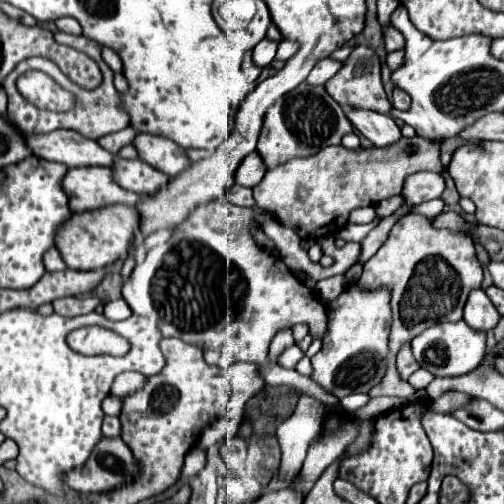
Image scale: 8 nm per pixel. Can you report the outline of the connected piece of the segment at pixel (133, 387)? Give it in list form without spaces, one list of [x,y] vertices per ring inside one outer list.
[[[123,372],[113,382],[111,394],[115,394],[115,396],[129,396],[129,394],[141,390],[145,386],[145,382],[147,382],[147,378],[143,374],[139,374],[139,372]]]

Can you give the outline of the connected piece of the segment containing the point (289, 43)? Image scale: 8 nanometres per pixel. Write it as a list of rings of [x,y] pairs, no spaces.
[[[283,40],[281,44],[279,44],[279,50],[277,50],[277,60],[289,60],[295,52],[299,50],[299,46],[297,46],[297,42],[293,42],[293,40]]]

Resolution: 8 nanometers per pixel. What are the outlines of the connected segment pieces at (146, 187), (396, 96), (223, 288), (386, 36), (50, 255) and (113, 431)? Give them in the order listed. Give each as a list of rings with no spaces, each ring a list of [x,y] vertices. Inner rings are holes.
[[[119,158],[113,166],[117,184],[121,184],[125,190],[133,190],[141,196],[151,196],[155,192],[159,192],[161,188],[165,188],[165,184],[169,182],[167,174],[161,174],[159,170],[155,170],[153,166],[149,166],[147,162],[135,158],[135,160],[123,160]]]
[[[395,88],[395,92],[393,92],[393,108],[397,108],[397,110],[409,110],[409,106],[411,106],[409,94],[399,90],[399,88]]]
[[[221,198],[221,200],[209,202],[207,206],[199,206],[199,208],[195,208],[195,210],[191,212],[191,216],[189,216],[189,218],[187,218],[185,222],[181,222],[181,224],[179,224],[179,226],[175,228],[173,236],[171,236],[171,238],[169,238],[169,240],[167,240],[167,242],[165,242],[163,246],[157,246],[157,248],[153,248],[153,250],[151,250],[149,254],[147,254],[145,262],[141,262],[141,264],[137,264],[137,266],[135,266],[133,274],[131,274],[131,276],[129,276],[127,280],[125,280],[125,284],[123,284],[123,290],[121,290],[121,292],[123,292],[123,298],[125,298],[125,302],[129,304],[129,308],[133,310],[133,314],[139,314],[139,316],[145,316],[145,318],[151,318],[153,322],[157,322],[157,326],[159,326],[159,330],[161,330],[161,334],[163,334],[163,336],[175,336],[175,338],[181,338],[183,342],[189,342],[189,344],[193,344],[193,346],[199,346],[201,350],[215,350],[215,352],[221,352],[221,348],[217,348],[217,346],[221,344],[221,340],[223,340],[223,346],[225,346],[225,342],[229,340],[229,336],[239,336],[239,338],[241,338],[241,336],[245,336],[245,354],[249,354],[249,356],[245,356],[245,362],[253,362],[253,364],[259,364],[259,366],[261,366],[261,372],[263,372],[263,376],[265,376],[265,382],[267,382],[269,386],[291,386],[291,388],[297,388],[299,392],[307,392],[309,396],[321,398],[321,402],[327,402],[327,406],[333,406],[333,404],[337,404],[337,400],[335,400],[333,396],[329,396],[329,394],[327,394],[327,392],[325,392],[323,388],[317,388],[317,386],[313,386],[313,384],[311,384],[311,380],[309,380],[307,376],[301,376],[301,374],[297,374],[297,372],[291,372],[291,370],[287,370],[287,368],[281,368],[281,366],[275,366],[275,364],[269,364],[269,362],[267,362],[267,350],[269,350],[269,344],[271,344],[273,336],[275,336],[275,334],[277,334],[279,330],[285,330],[285,328],[293,328],[295,324],[307,324],[307,326],[309,326],[309,334],[311,334],[313,338],[325,338],[325,334],[327,334],[327,322],[329,322],[329,318],[327,318],[327,306],[325,306],[325,304],[321,302],[319,294],[317,294],[315,290],[309,290],[309,288],[305,286],[305,282],[301,282],[301,280],[299,280],[299,278],[297,278],[297,276],[295,276],[295,274],[293,274],[293,272],[291,272],[291,270],[289,270],[289,268],[285,266],[285,262],[283,262],[281,258],[275,258],[275,256],[271,256],[271,254],[265,254],[265,252],[263,252],[263,248],[259,248],[259,246],[257,246],[257,242],[255,242],[255,240],[251,238],[251,234],[249,234],[249,228],[247,228],[247,220],[251,220],[251,218],[253,218],[253,212],[251,212],[251,208],[239,208],[239,206],[231,204],[231,202],[227,200],[227,198]],[[211,328],[221,328],[221,330],[223,330],[223,334],[225,334],[225,338],[221,338],[221,340],[219,340],[217,344],[211,344],[211,342],[213,342],[213,336],[209,336],[209,330],[211,330]]]
[[[383,26],[383,40],[385,40],[385,50],[393,52],[393,50],[403,49],[405,47],[405,39],[401,32],[393,26]]]
[[[49,248],[45,252],[43,264],[45,264],[45,270],[47,272],[59,272],[59,270],[65,270],[67,268],[65,262],[63,262],[63,258],[61,258],[61,254],[59,254],[59,250],[55,250],[55,248]]]
[[[105,416],[103,420],[103,430],[107,430],[107,438],[117,438],[121,436],[121,422],[115,416]]]

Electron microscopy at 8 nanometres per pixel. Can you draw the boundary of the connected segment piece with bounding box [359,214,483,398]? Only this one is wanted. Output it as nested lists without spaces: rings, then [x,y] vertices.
[[[409,214],[401,218],[389,232],[387,242],[377,250],[377,254],[363,264],[363,276],[359,278],[359,288],[361,290],[377,290],[379,286],[387,286],[391,292],[391,312],[393,312],[393,322],[391,322],[391,332],[389,332],[389,362],[385,368],[385,378],[381,384],[377,384],[373,390],[369,390],[369,396],[399,396],[399,398],[409,398],[411,394],[417,394],[417,390],[401,382],[397,370],[395,370],[395,356],[401,346],[409,344],[415,336],[419,336],[423,330],[435,326],[437,322],[457,322],[463,318],[463,306],[469,298],[471,290],[481,288],[483,282],[483,270],[481,264],[477,262],[475,256],[475,246],[469,236],[463,234],[453,234],[449,230],[435,230],[431,228],[431,220],[423,218],[419,214]]]

